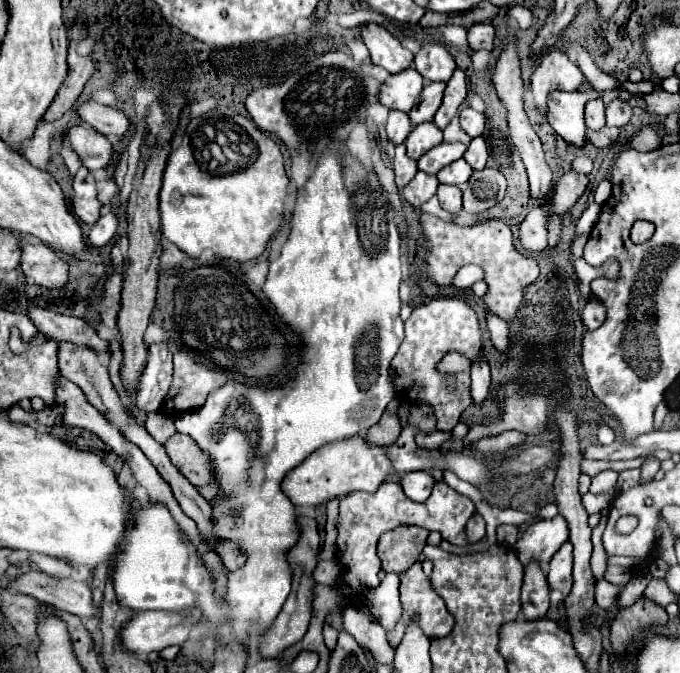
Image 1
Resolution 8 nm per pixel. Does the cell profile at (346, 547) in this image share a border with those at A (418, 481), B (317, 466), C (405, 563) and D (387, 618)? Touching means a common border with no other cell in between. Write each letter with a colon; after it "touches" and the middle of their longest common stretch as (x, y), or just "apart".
A: touches (411, 498)
B: touches (366, 492)
C: touches (390, 530)
D: touches (370, 590)

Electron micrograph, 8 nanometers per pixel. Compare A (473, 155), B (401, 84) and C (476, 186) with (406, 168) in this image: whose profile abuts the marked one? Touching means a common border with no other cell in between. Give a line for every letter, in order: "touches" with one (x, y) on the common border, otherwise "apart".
A: apart
B: apart
C: apart

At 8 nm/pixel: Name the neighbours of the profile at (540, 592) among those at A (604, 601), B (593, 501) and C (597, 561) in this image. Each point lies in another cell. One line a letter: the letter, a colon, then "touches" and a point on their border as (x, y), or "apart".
A: apart
B: apart
C: apart

